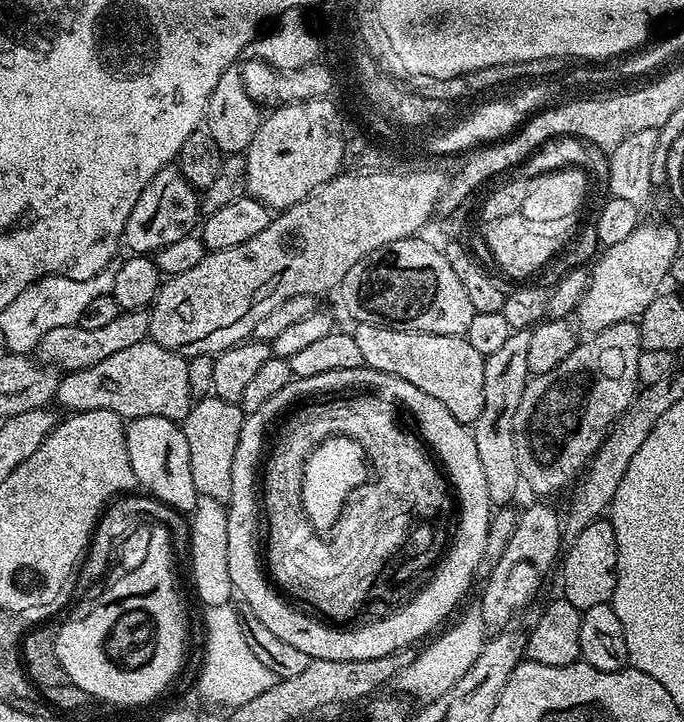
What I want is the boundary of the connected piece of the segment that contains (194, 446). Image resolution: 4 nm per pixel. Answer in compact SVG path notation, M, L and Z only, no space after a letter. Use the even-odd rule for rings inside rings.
M211 394L197 399L184 416L182 427L186 446L190 446L190 475L194 477L197 496L225 502L230 498L230 470L234 470L234 450L238 450L244 418L239 404L222 402L222 398Z

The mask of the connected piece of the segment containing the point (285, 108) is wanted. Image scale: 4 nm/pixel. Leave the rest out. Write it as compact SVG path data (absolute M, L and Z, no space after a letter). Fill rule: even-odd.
M328 98L285 103L261 119L258 134L254 134L251 146L246 149L247 195L270 209L283 210L306 200L312 192L341 171L340 163L346 160L341 143L341 119L331 104L332 100Z

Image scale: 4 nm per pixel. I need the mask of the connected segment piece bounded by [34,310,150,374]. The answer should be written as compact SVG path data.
M121 310L118 318L112 319L106 326L95 330L86 330L79 322L58 326L54 330L46 330L46 334L42 334L42 338L36 342L34 356L39 363L46 364L64 374L86 370L90 366L98 366L98 362L110 358L110 354L119 354L120 351L127 350L129 346L138 346L138 342L147 340L149 326L150 318L148 312L144 310L139 312Z

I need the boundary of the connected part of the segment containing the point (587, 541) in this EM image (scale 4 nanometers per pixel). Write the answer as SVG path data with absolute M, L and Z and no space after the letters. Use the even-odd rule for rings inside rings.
M601 518L590 522L590 526L582 530L582 534L575 536L563 553L562 568L563 564L564 592L562 596L570 602L570 606L583 610L590 606L602 606L609 603L614 594L618 566L618 542L611 519Z

